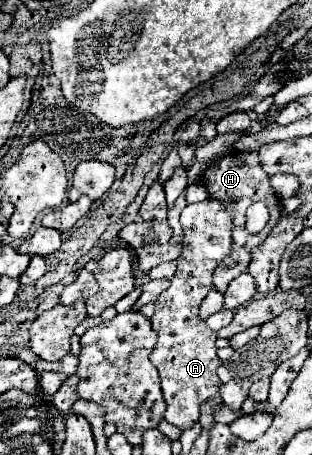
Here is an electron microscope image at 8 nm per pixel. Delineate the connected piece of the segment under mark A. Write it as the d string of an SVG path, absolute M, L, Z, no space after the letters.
M205 199L203 203L187 205L181 213L181 225L185 231L183 251L177 259L177 273L171 279L169 289L165 289L155 301L155 315L151 327L157 331L159 341L151 351L151 363L157 367L161 377L161 389L167 403L165 421L189 429L199 421L199 405L219 391L219 357L215 339L217 333L199 319L199 305L213 287L211 275L215 267L231 251L231 211L223 209L215 199Z

